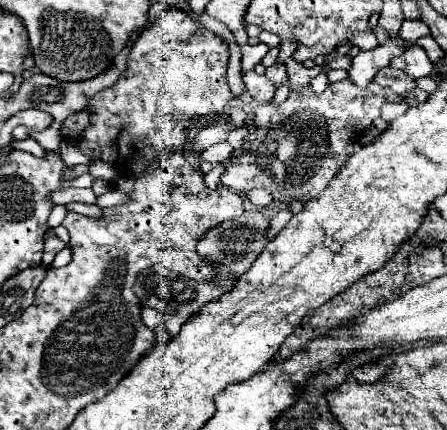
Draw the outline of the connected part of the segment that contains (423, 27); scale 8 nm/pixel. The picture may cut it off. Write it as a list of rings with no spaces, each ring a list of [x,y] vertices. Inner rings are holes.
[[[406,19],[402,23],[402,29],[400,29],[400,37],[406,39],[408,43],[416,43],[420,37],[426,37],[430,35],[430,29],[426,23],[418,21],[418,19]]]

